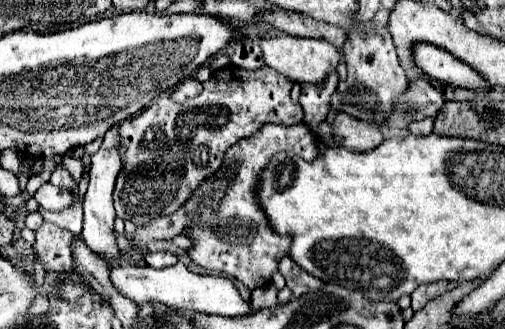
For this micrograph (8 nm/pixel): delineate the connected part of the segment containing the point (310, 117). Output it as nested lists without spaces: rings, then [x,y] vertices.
[[[331,72],[323,84],[303,84],[299,104],[305,112],[303,122],[309,126],[313,134],[319,134],[321,122],[325,122],[331,112],[331,96],[337,90],[337,72]]]

